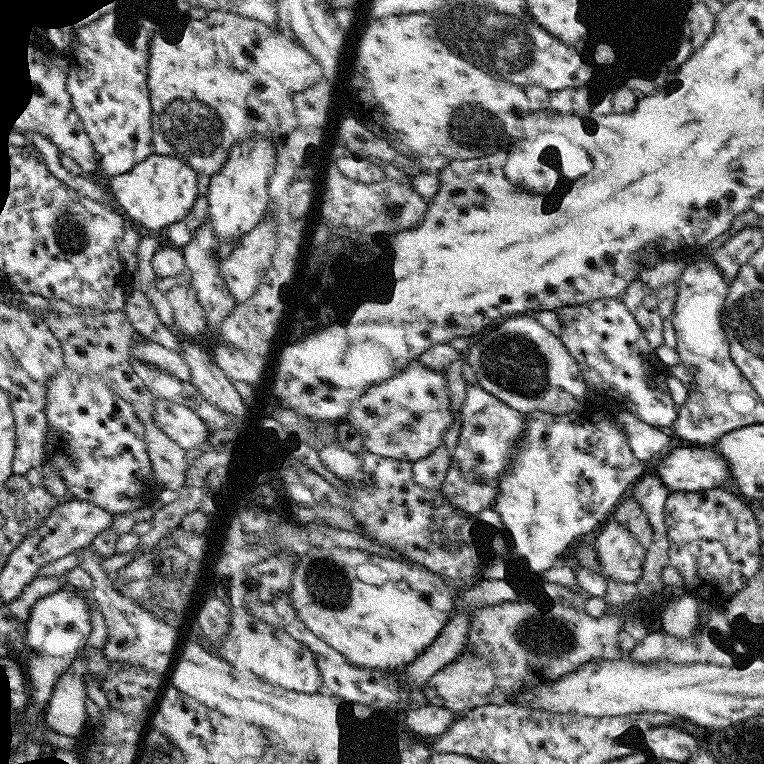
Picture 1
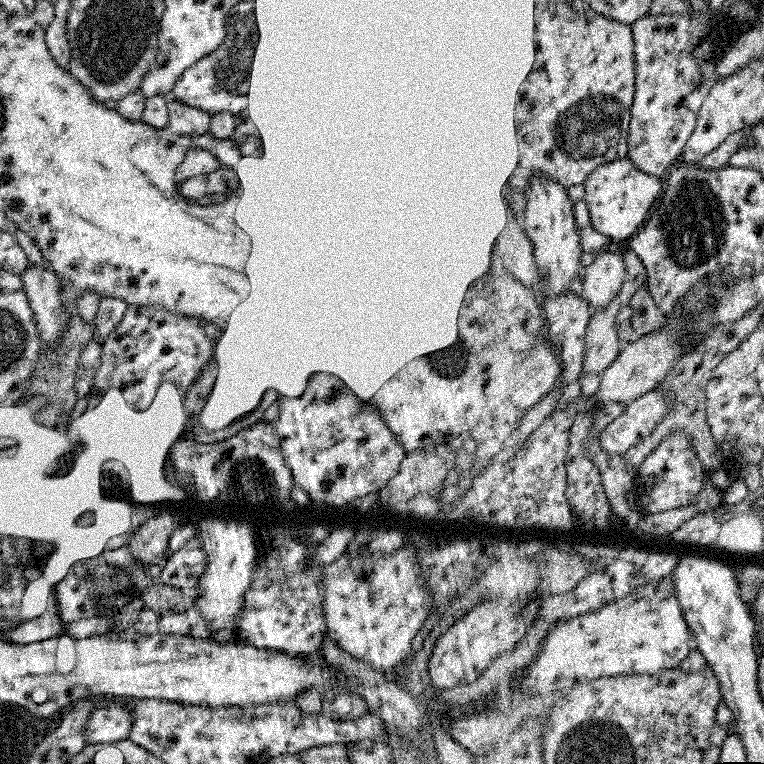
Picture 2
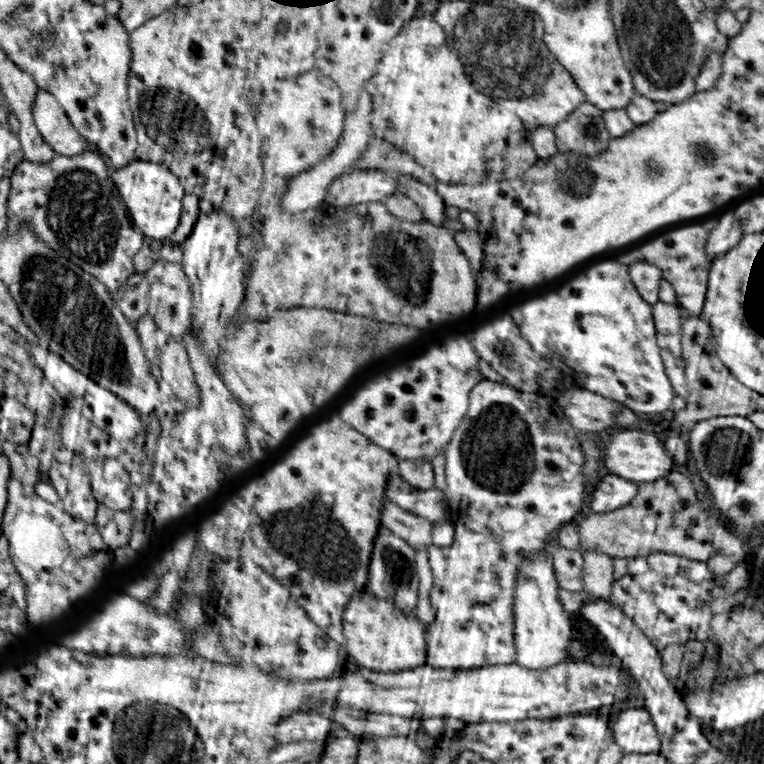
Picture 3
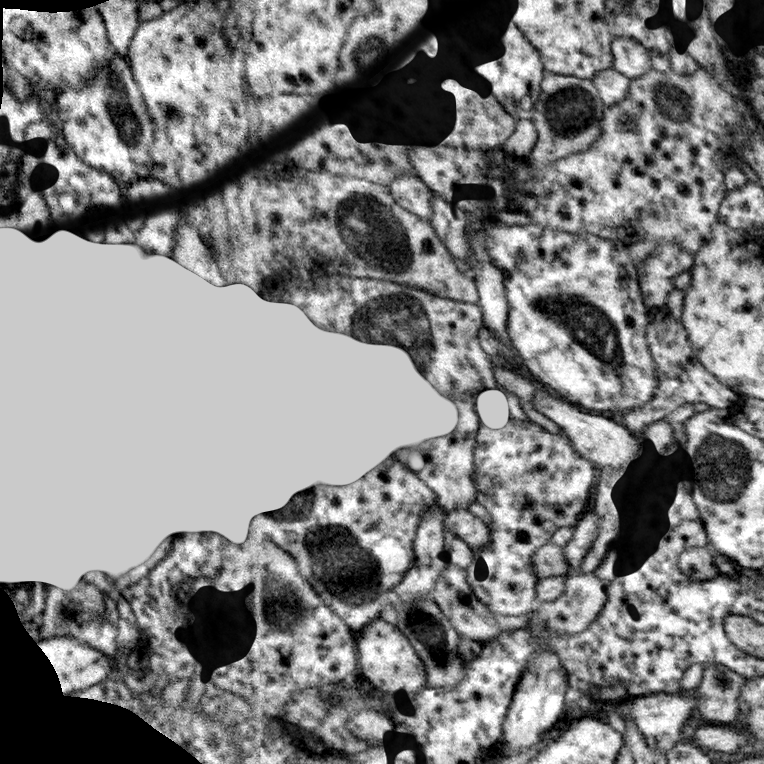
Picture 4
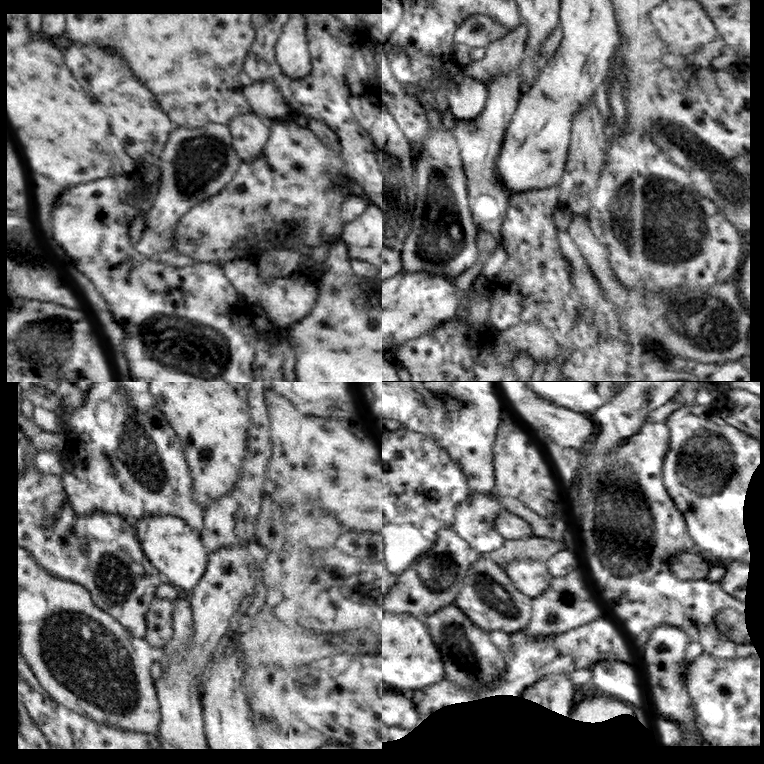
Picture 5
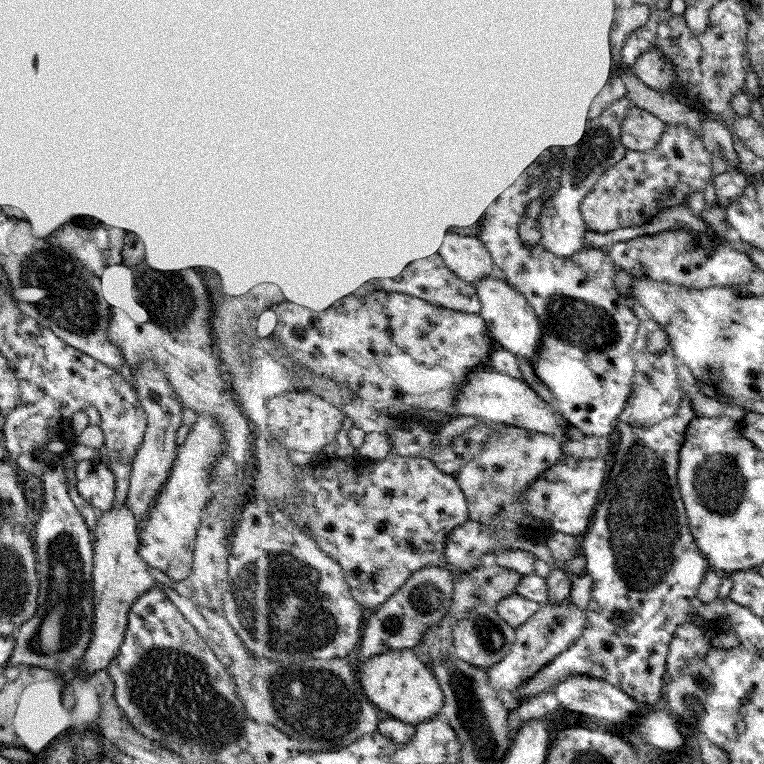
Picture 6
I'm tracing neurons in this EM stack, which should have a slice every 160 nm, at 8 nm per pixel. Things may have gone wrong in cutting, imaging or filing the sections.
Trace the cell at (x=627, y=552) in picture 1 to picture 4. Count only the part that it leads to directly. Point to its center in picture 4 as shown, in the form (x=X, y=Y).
(x=586, y=596)

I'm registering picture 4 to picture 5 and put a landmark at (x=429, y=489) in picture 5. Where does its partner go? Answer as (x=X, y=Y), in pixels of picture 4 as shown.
(x=412, y=507)

